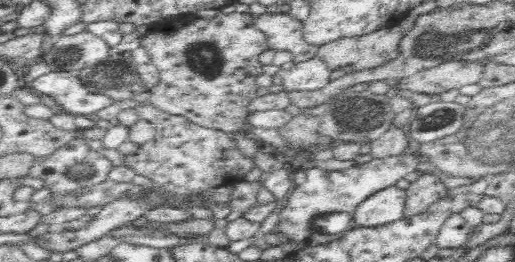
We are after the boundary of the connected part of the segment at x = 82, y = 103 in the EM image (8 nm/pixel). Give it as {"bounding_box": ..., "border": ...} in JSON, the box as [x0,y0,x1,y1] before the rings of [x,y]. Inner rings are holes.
{"bounding_box":[29,71,144,126],"border":[[[67,71],[45,73],[29,85],[34,93],[53,97],[66,114],[87,116],[96,113],[100,118],[109,120],[113,126],[120,124],[114,116],[121,110],[144,104],[133,98],[113,102],[106,95],[91,93],[78,74]]]}

